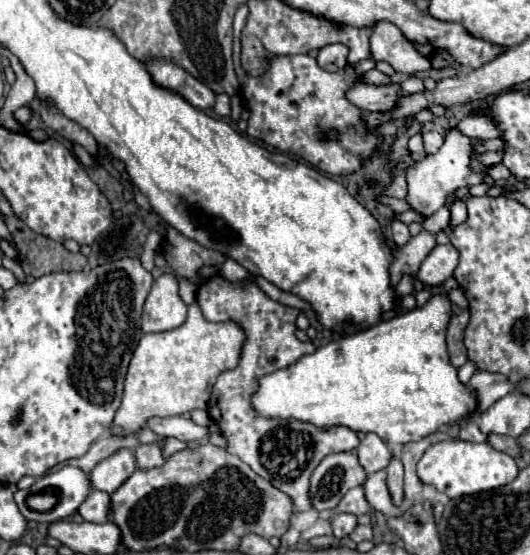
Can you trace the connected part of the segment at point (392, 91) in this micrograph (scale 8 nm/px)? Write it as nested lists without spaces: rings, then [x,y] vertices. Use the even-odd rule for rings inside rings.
[[[358,82],[358,84],[352,84],[348,90],[346,90],[346,98],[362,108],[362,110],[390,110],[396,102],[396,96],[398,96],[398,90],[400,86],[394,84],[394,86],[374,86],[374,84],[366,84],[366,82]]]

